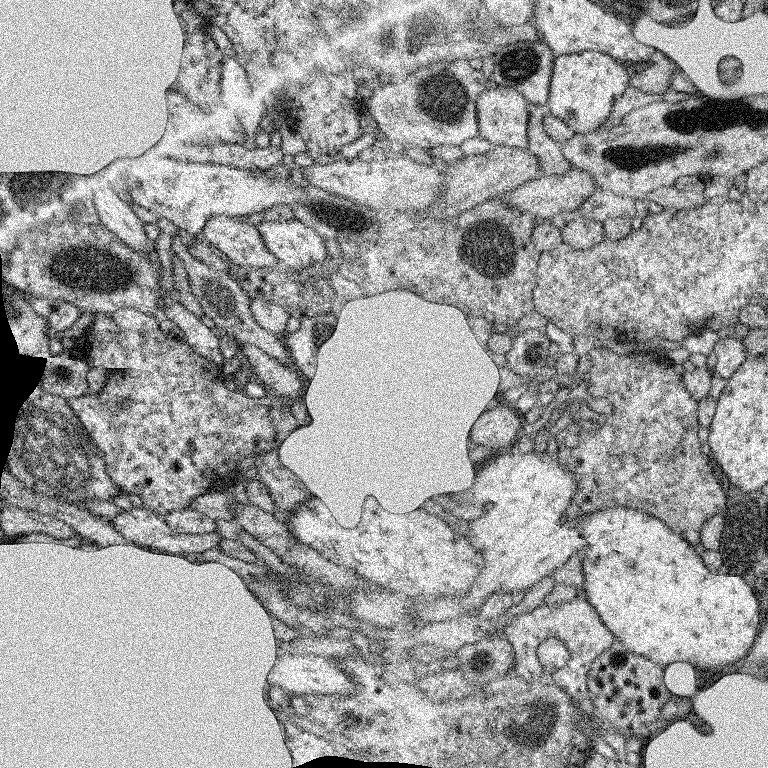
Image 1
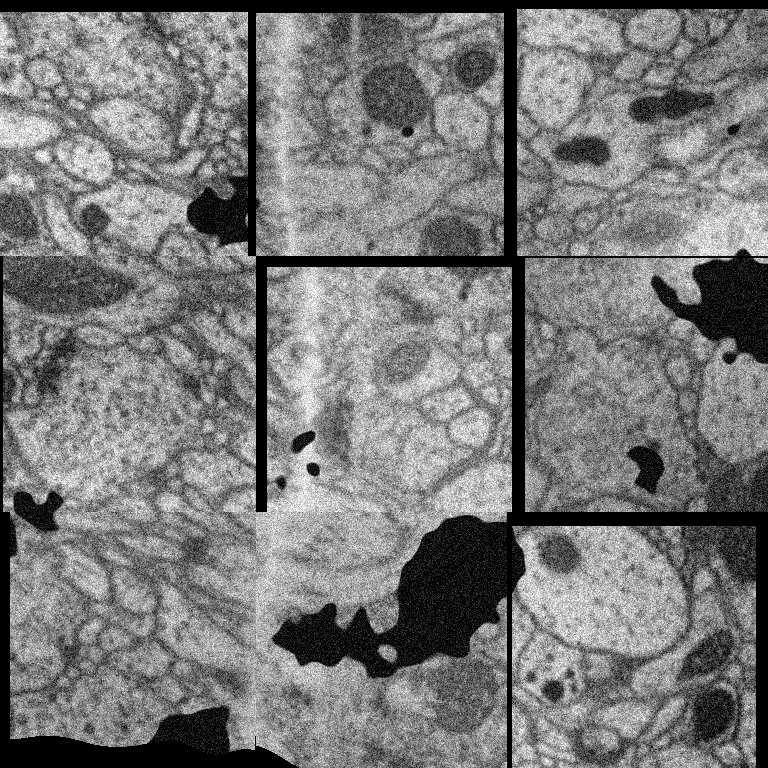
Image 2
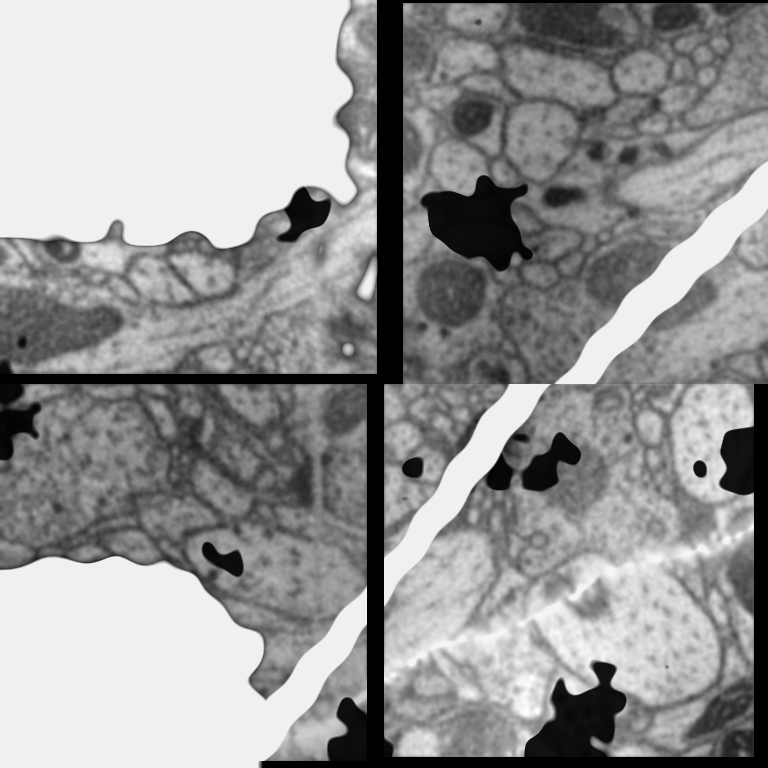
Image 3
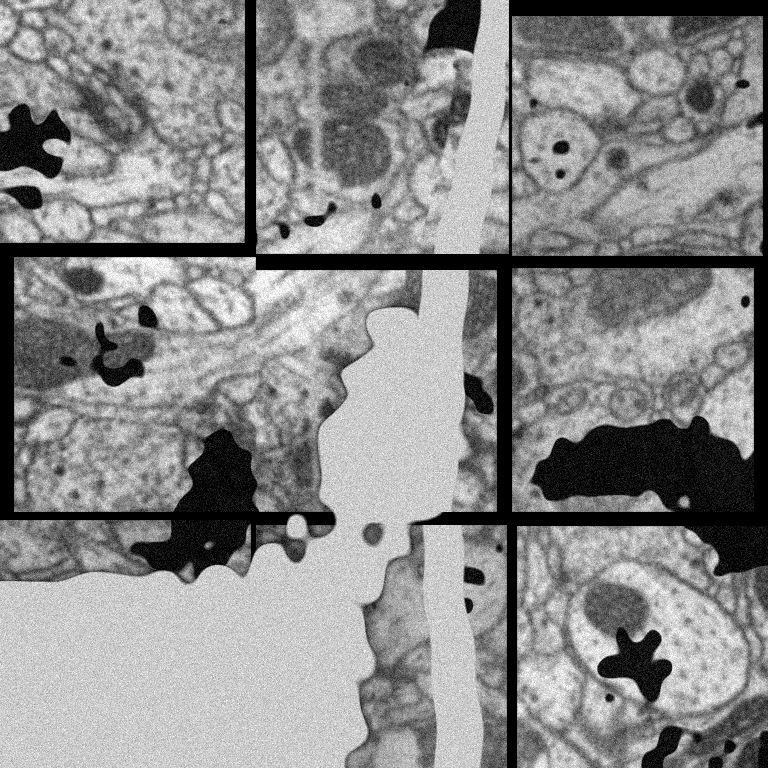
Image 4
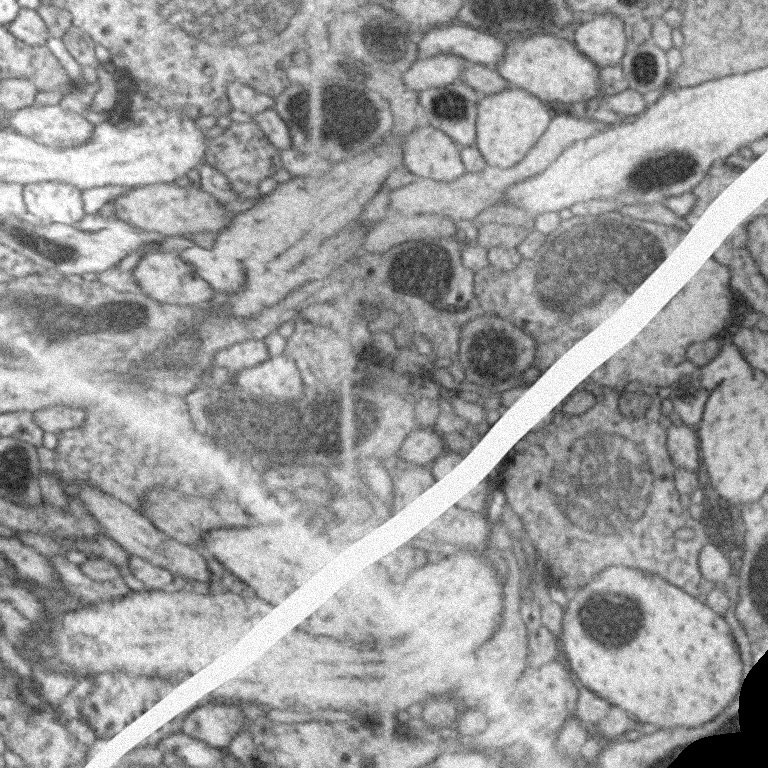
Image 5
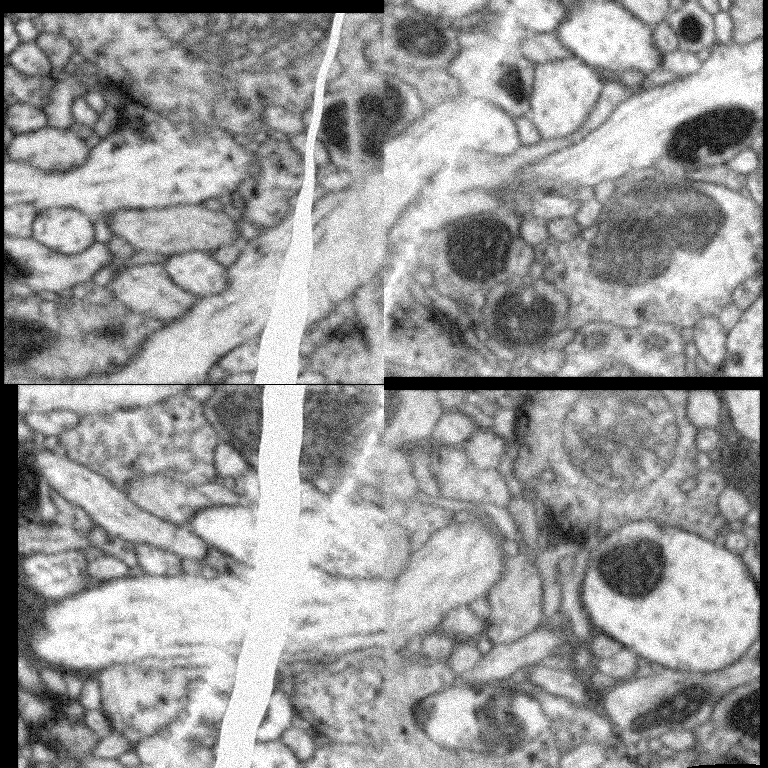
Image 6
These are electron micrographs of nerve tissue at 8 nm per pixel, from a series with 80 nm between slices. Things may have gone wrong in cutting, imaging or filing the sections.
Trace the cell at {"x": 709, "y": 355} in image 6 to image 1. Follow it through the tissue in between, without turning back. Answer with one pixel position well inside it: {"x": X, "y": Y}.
{"x": 731, "y": 354}

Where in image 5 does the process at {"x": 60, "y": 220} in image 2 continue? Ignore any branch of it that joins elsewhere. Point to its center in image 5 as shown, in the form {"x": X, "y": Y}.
{"x": 3, "y": 200}

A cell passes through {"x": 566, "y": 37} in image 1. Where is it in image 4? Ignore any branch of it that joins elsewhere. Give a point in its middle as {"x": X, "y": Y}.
{"x": 598, "y": 90}

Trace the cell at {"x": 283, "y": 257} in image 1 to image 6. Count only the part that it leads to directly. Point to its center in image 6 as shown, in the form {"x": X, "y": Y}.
{"x": 203, "y": 277}

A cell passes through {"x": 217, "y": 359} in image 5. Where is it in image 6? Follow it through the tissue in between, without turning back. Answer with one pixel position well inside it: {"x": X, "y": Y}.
{"x": 250, "y": 357}

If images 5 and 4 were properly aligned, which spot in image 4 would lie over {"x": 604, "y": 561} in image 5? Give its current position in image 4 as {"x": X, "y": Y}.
{"x": 612, "y": 558}

